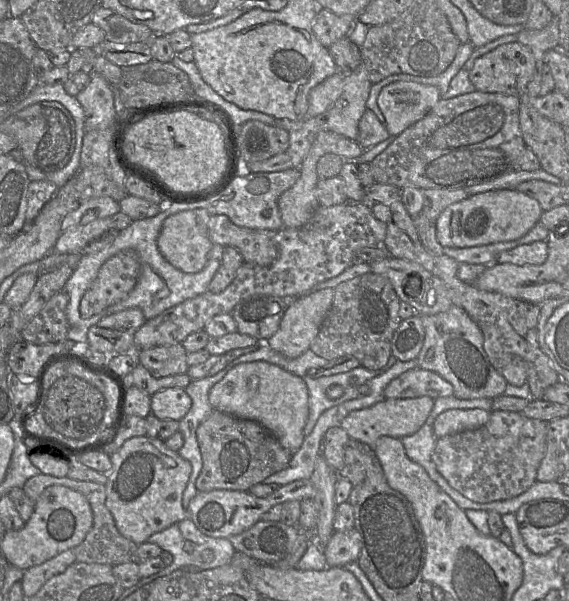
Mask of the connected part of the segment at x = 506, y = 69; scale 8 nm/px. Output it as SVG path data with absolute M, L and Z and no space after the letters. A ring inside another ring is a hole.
M519 42L499 45L492 51L477 58L469 71L469 80L475 89L486 93L520 95L530 82L534 70L534 57L531 50Z

